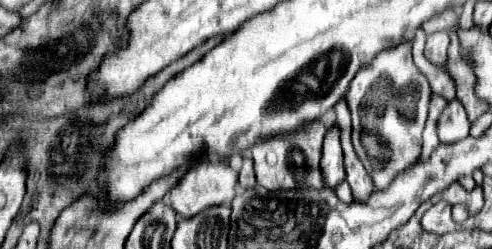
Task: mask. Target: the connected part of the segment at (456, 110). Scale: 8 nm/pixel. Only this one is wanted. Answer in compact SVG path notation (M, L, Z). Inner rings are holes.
M458 98L450 100L438 120L438 136L442 144L454 144L466 138L468 130L470 130L470 122L468 122L468 114L462 102Z

